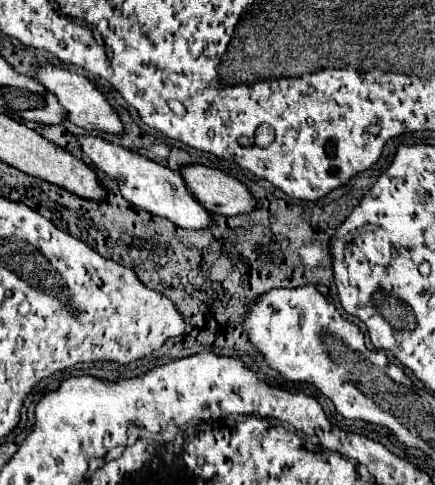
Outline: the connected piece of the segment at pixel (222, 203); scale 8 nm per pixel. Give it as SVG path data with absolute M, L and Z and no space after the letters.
M182 166L180 176L184 176L184 184L208 212L222 216L236 216L242 212L250 212L256 202L248 194L248 188L242 186L236 178L228 176L222 170L206 168L206 166Z

